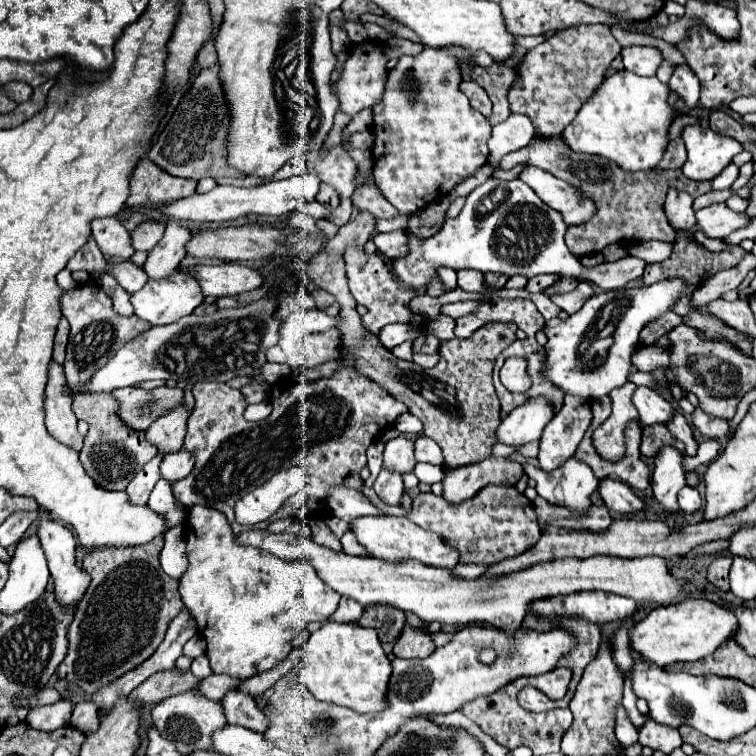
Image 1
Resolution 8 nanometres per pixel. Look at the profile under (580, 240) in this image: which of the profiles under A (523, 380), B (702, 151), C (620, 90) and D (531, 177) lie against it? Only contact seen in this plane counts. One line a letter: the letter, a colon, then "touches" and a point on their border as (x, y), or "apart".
A: apart
B: touches (692, 178)
C: touches (603, 158)
D: touches (554, 176)

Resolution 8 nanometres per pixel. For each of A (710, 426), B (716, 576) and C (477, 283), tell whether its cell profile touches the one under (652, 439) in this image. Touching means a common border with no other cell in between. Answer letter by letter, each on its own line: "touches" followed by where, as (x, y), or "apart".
A: apart
B: apart
C: apart

